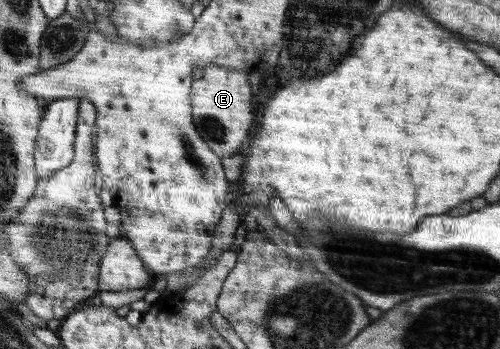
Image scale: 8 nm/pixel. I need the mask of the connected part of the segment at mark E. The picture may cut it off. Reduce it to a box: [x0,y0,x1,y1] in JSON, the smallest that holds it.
[191,65,254,157]

